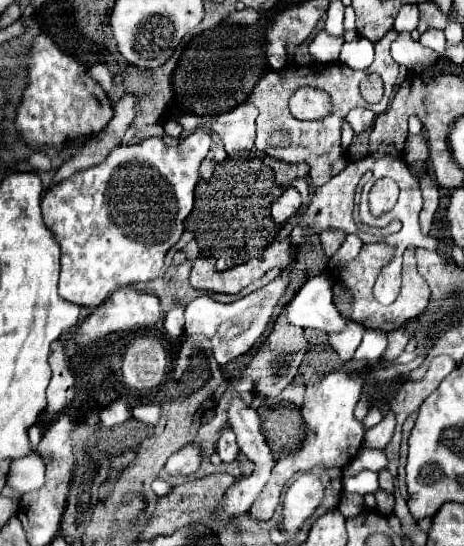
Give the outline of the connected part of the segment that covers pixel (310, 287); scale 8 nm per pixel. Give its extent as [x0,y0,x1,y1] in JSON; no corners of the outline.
[286,274,348,332]

